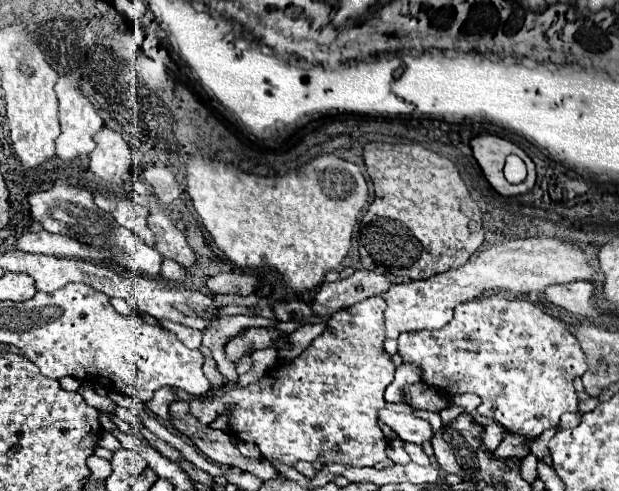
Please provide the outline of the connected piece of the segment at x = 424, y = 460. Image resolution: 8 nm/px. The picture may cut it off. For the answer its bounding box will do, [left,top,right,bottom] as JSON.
[404,442,430,466]

